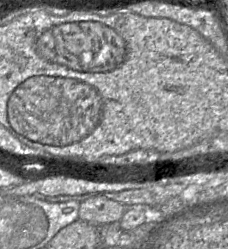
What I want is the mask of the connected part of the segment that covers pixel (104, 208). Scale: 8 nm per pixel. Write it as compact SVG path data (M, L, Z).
M90 197L80 202L78 220L96 227L119 223L127 207L106 197Z

